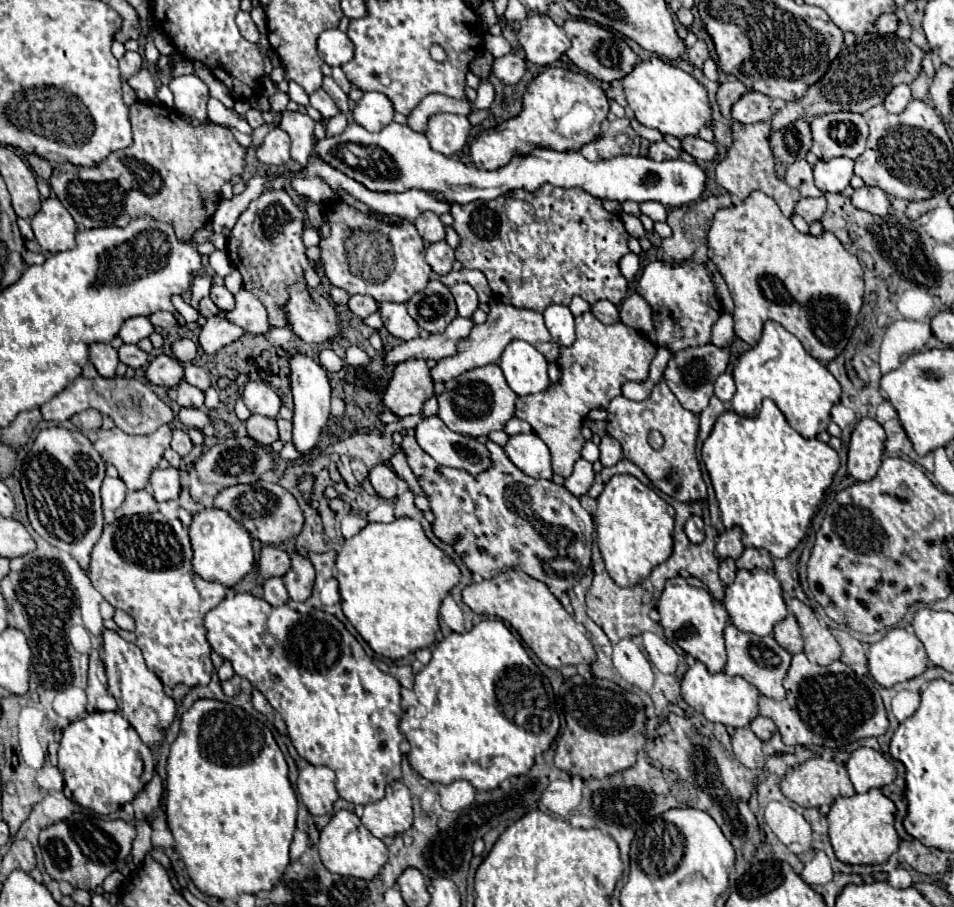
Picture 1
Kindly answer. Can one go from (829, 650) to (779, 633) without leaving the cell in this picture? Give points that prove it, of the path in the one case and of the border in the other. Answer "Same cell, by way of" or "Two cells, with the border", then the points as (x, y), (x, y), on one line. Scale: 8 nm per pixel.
Two cells, with the border (789, 613), (792, 613), (796, 617), (796, 620), (800, 625), (800, 630), (804, 639), (803, 653)

